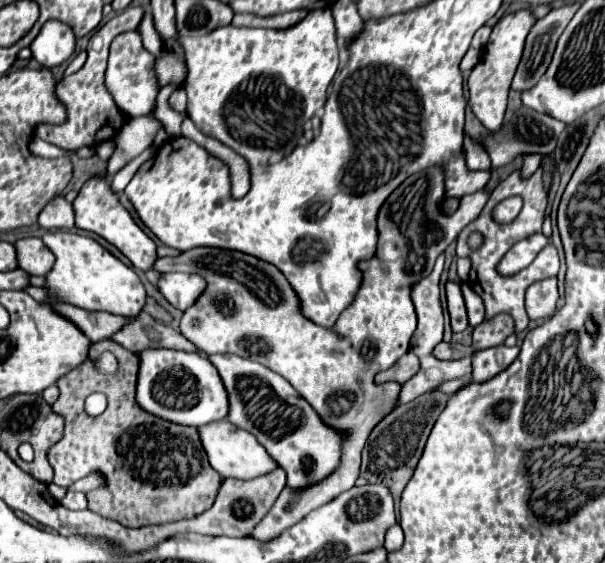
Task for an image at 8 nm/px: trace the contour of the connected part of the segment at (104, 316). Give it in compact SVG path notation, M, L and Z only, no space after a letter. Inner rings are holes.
M53 304L53 310L67 320L73 320L85 336L89 336L91 342L101 342L103 338L111 338L123 324L127 324L131 318L115 316L109 312L89 312L83 308L75 308L71 304Z

